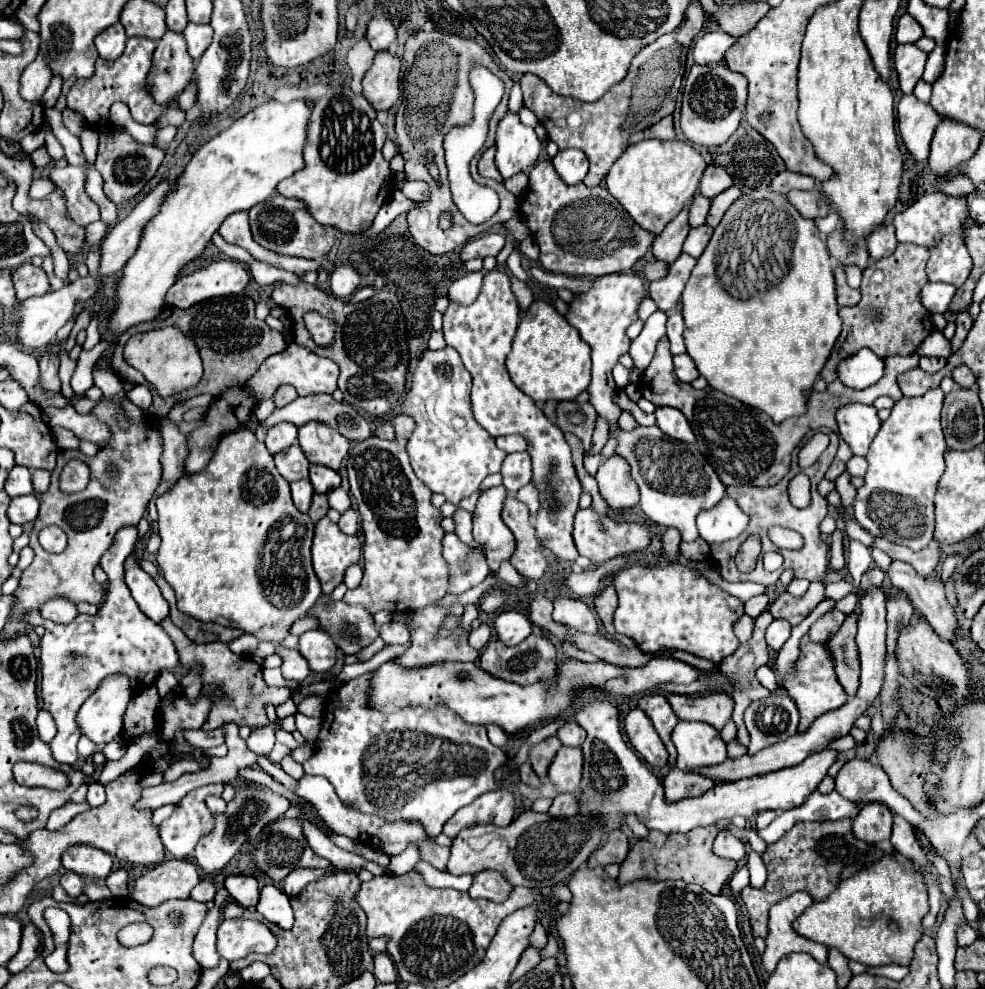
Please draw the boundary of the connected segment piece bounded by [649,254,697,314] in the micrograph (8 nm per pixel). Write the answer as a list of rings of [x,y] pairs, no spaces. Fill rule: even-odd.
[[[681,254],[669,266],[669,274],[663,280],[655,280],[655,282],[649,284],[649,298],[657,304],[657,308],[661,312],[669,314],[669,312],[675,310],[695,262],[697,260],[691,258],[689,254]]]

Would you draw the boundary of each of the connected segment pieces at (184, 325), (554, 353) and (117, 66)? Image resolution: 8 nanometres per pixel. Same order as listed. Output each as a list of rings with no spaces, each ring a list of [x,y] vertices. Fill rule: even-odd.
[[[239,294],[237,298],[205,300],[205,302],[199,302],[191,308],[187,308],[187,310],[163,308],[163,312],[159,314],[157,320],[145,322],[145,324],[139,324],[139,326],[127,330],[115,344],[111,366],[115,368],[115,372],[123,374],[125,378],[129,378],[135,384],[147,384],[147,382],[143,380],[143,374],[139,374],[135,368],[131,368],[123,360],[123,346],[125,346],[127,338],[135,332],[141,332],[143,326],[151,326],[151,328],[153,326],[175,326],[181,332],[185,332],[189,338],[193,338],[193,342],[199,348],[199,354],[203,360],[203,370],[205,370],[203,378],[197,386],[197,394],[217,396],[217,394],[223,394],[225,390],[229,390],[231,386],[243,386],[245,380],[255,374],[255,370],[261,366],[261,362],[267,356],[285,350],[283,334],[269,328],[263,320],[255,318],[255,302],[247,294]],[[233,322],[235,322],[235,330],[231,328]]]
[[[535,300],[521,316],[513,350],[507,356],[507,370],[515,386],[525,392],[533,402],[547,400],[573,400],[591,382],[589,346],[581,340],[579,332],[561,316],[551,304]]]
[[[129,38],[125,52],[117,60],[109,62],[109,60],[99,58],[95,62],[95,74],[87,80],[79,80],[69,90],[67,106],[71,110],[83,114],[91,126],[105,128],[107,120],[109,120],[109,106],[119,100],[119,102],[125,102],[129,106],[133,120],[137,120],[141,124],[153,124],[161,116],[161,112],[167,108],[167,106],[157,104],[151,98],[151,94],[147,92],[147,84],[145,84],[149,68],[151,68],[151,56],[155,52],[155,46],[157,46],[157,42],[149,40],[149,38]]]

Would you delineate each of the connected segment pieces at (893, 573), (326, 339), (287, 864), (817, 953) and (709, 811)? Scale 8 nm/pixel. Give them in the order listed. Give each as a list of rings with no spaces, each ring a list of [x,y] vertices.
[[[893,562],[889,568],[889,578],[893,586],[897,586],[909,596],[913,608],[921,610],[921,614],[939,634],[939,638],[943,640],[955,638],[957,616],[945,600],[941,580],[919,576],[915,568],[911,568],[907,562]]]
[[[307,312],[305,314],[305,326],[307,326],[311,338],[315,340],[315,344],[319,344],[319,346],[331,346],[333,336],[335,336],[335,324],[331,320],[323,318],[321,314]]]
[[[279,818],[279,822],[271,822],[271,826],[267,826],[267,830],[263,830],[261,840],[253,850],[253,866],[255,866],[255,870],[261,870],[263,874],[267,874],[275,884],[279,884],[295,868],[327,868],[329,862],[325,858],[317,856],[307,846],[299,820]]]
[[[795,892],[771,908],[769,936],[765,940],[767,948],[761,956],[761,962],[767,972],[773,972],[775,966],[779,964],[779,960],[791,952],[807,952],[819,964],[827,962],[827,948],[799,936],[791,926],[791,922],[797,916],[801,916],[811,904],[813,904],[813,898],[807,892]]]
[[[587,692],[581,698],[581,706],[575,712],[575,722],[587,730],[587,740],[583,744],[583,778],[579,786],[579,812],[597,812],[597,822],[605,828],[605,832],[623,828],[627,824],[625,814],[635,814],[639,822],[643,822],[649,830],[657,830],[663,834],[673,832],[689,832],[697,826],[711,826],[719,820],[731,820],[733,816],[743,816],[749,820],[751,816],[763,810],[791,810],[801,806],[809,794],[813,794],[819,782],[827,776],[827,770],[837,760],[837,750],[821,750],[811,754],[797,766],[789,766],[783,770],[767,772],[761,776],[751,776],[735,782],[719,782],[707,794],[699,798],[685,798],[677,804],[667,804],[663,798],[663,786],[659,778],[643,764],[637,754],[627,746],[621,734],[619,710],[615,702],[609,702],[599,692]]]

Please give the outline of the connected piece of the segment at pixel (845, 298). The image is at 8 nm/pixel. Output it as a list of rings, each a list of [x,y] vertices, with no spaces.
[[[837,266],[833,270],[833,276],[835,276],[835,286],[837,286],[835,290],[837,290],[837,302],[839,302],[839,306],[853,306],[853,304],[857,304],[861,294],[859,294],[859,290],[849,288],[849,284],[845,280],[843,266]]]

